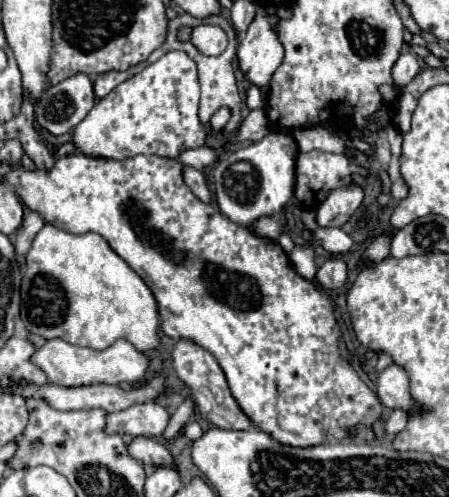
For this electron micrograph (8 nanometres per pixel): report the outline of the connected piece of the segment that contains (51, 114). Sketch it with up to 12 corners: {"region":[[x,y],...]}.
{"region":[[79,73],[49,87],[35,119],[49,133],[73,131],[93,105]]}

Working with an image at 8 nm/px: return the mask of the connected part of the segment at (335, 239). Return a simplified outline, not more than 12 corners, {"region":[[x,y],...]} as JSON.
{"region":[[313,211],[303,223],[329,253],[347,253],[353,239],[343,229],[323,229]]}

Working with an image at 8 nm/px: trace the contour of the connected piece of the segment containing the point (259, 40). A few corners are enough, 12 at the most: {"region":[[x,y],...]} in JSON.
{"region":[[259,7],[237,59],[263,87],[281,65],[283,47],[271,15]]}

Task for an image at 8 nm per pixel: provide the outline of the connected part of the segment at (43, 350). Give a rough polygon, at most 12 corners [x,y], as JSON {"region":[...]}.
{"region":[[49,339],[31,359],[51,383],[137,383],[149,359],[119,339],[105,351]]}

